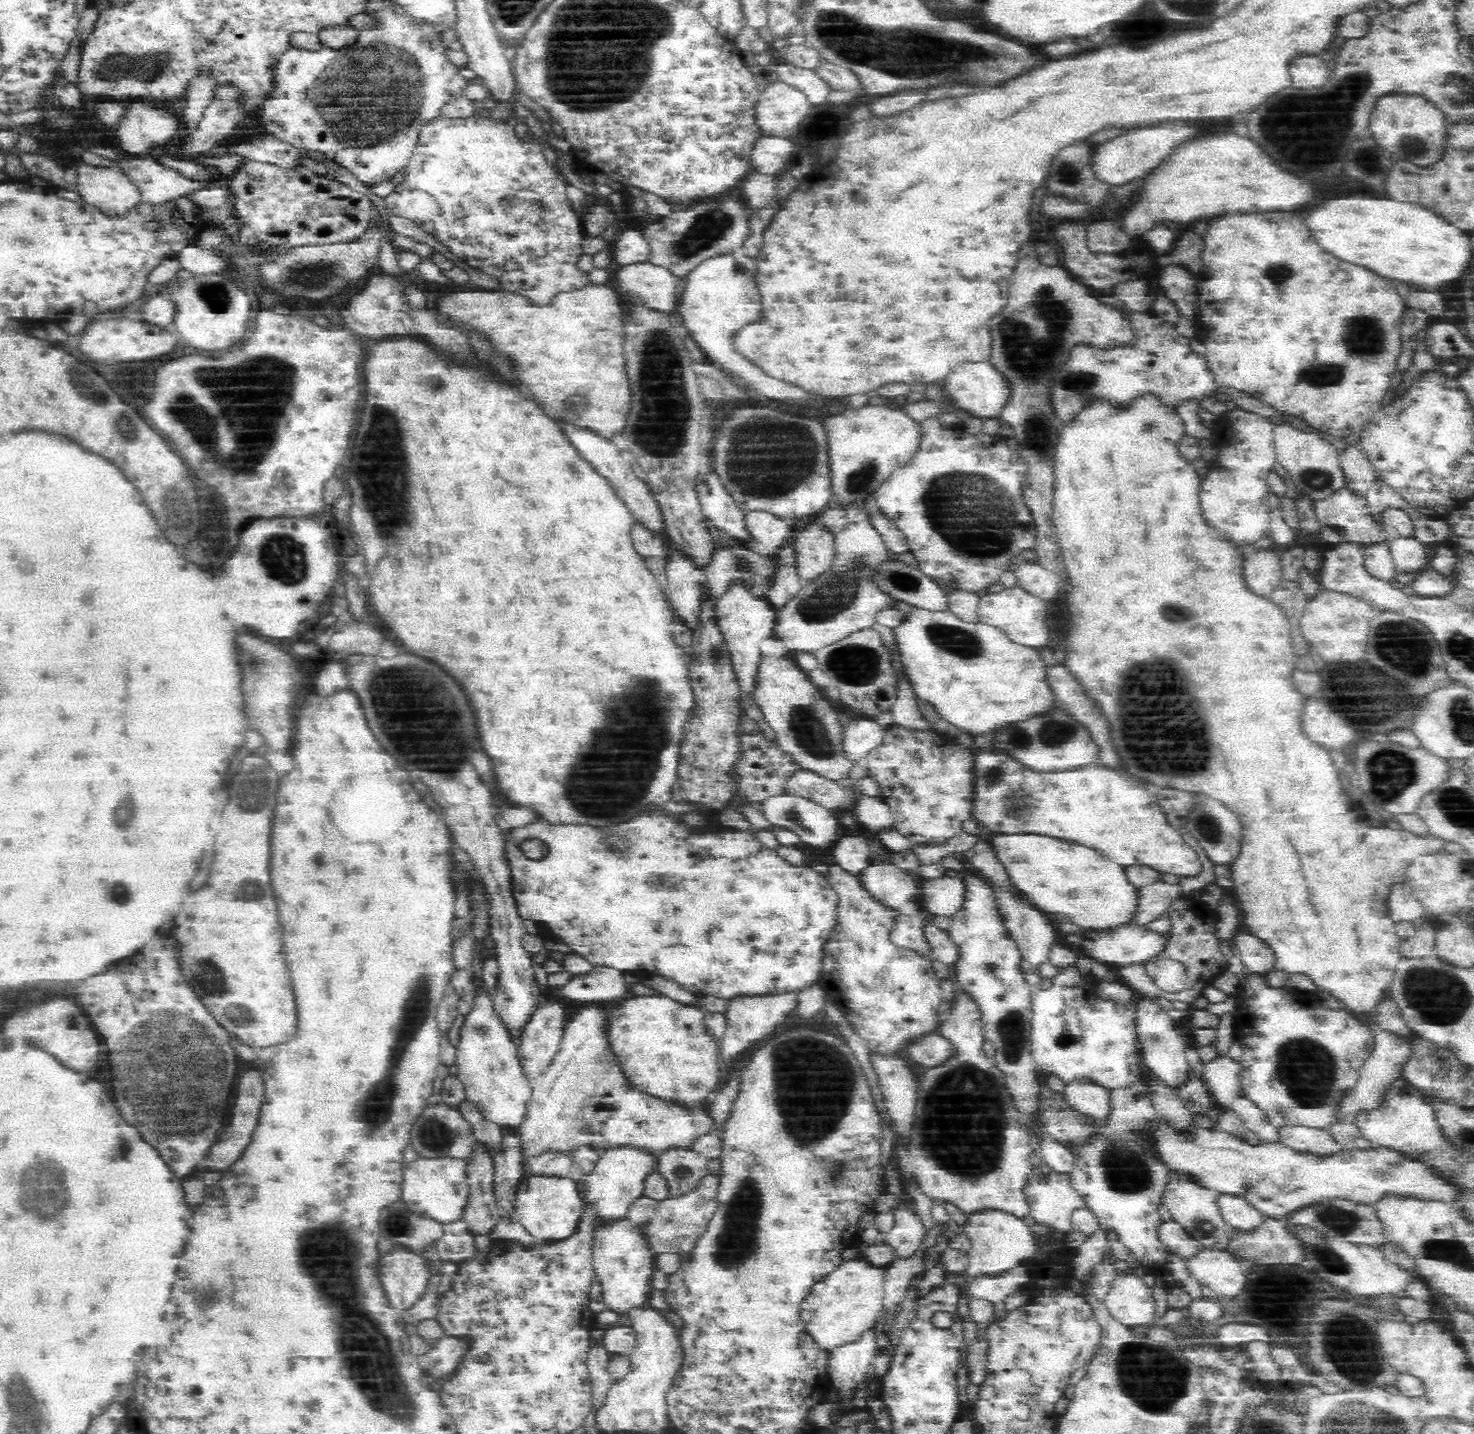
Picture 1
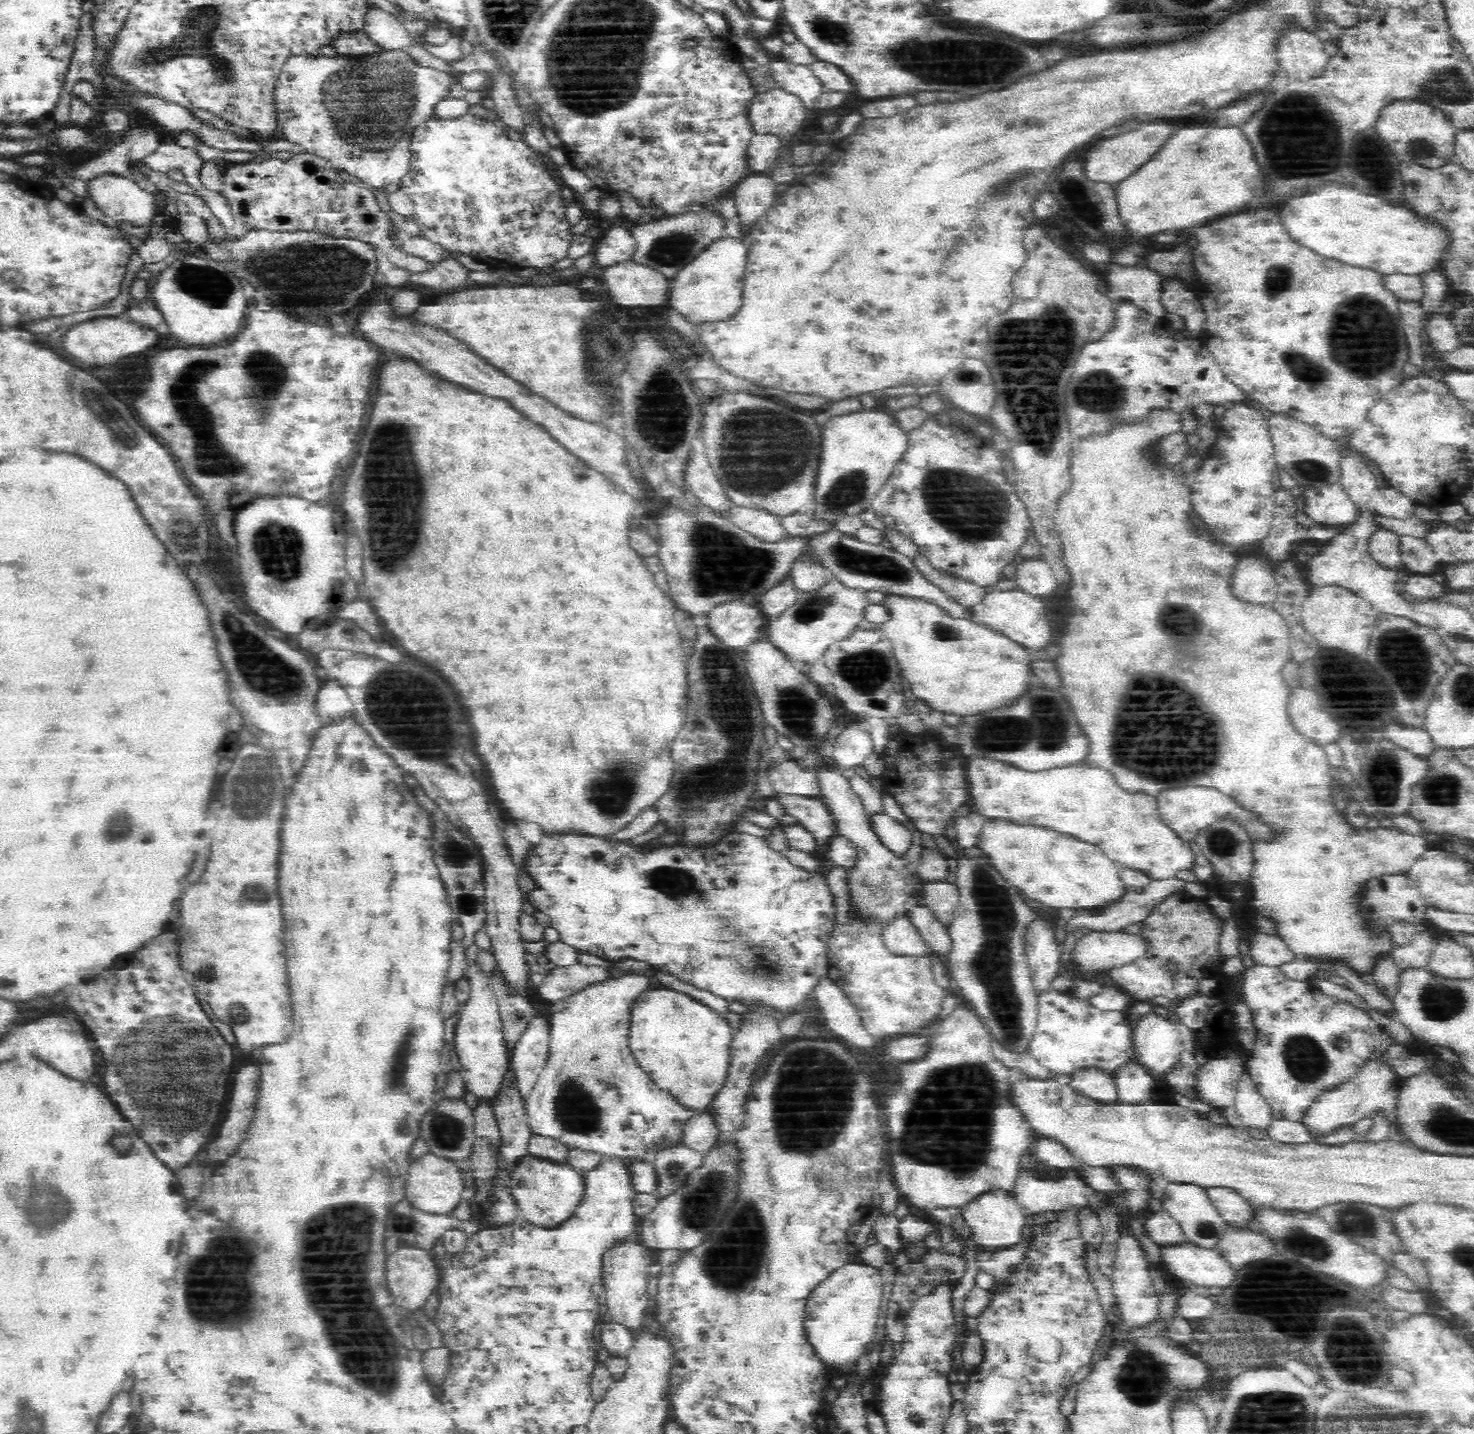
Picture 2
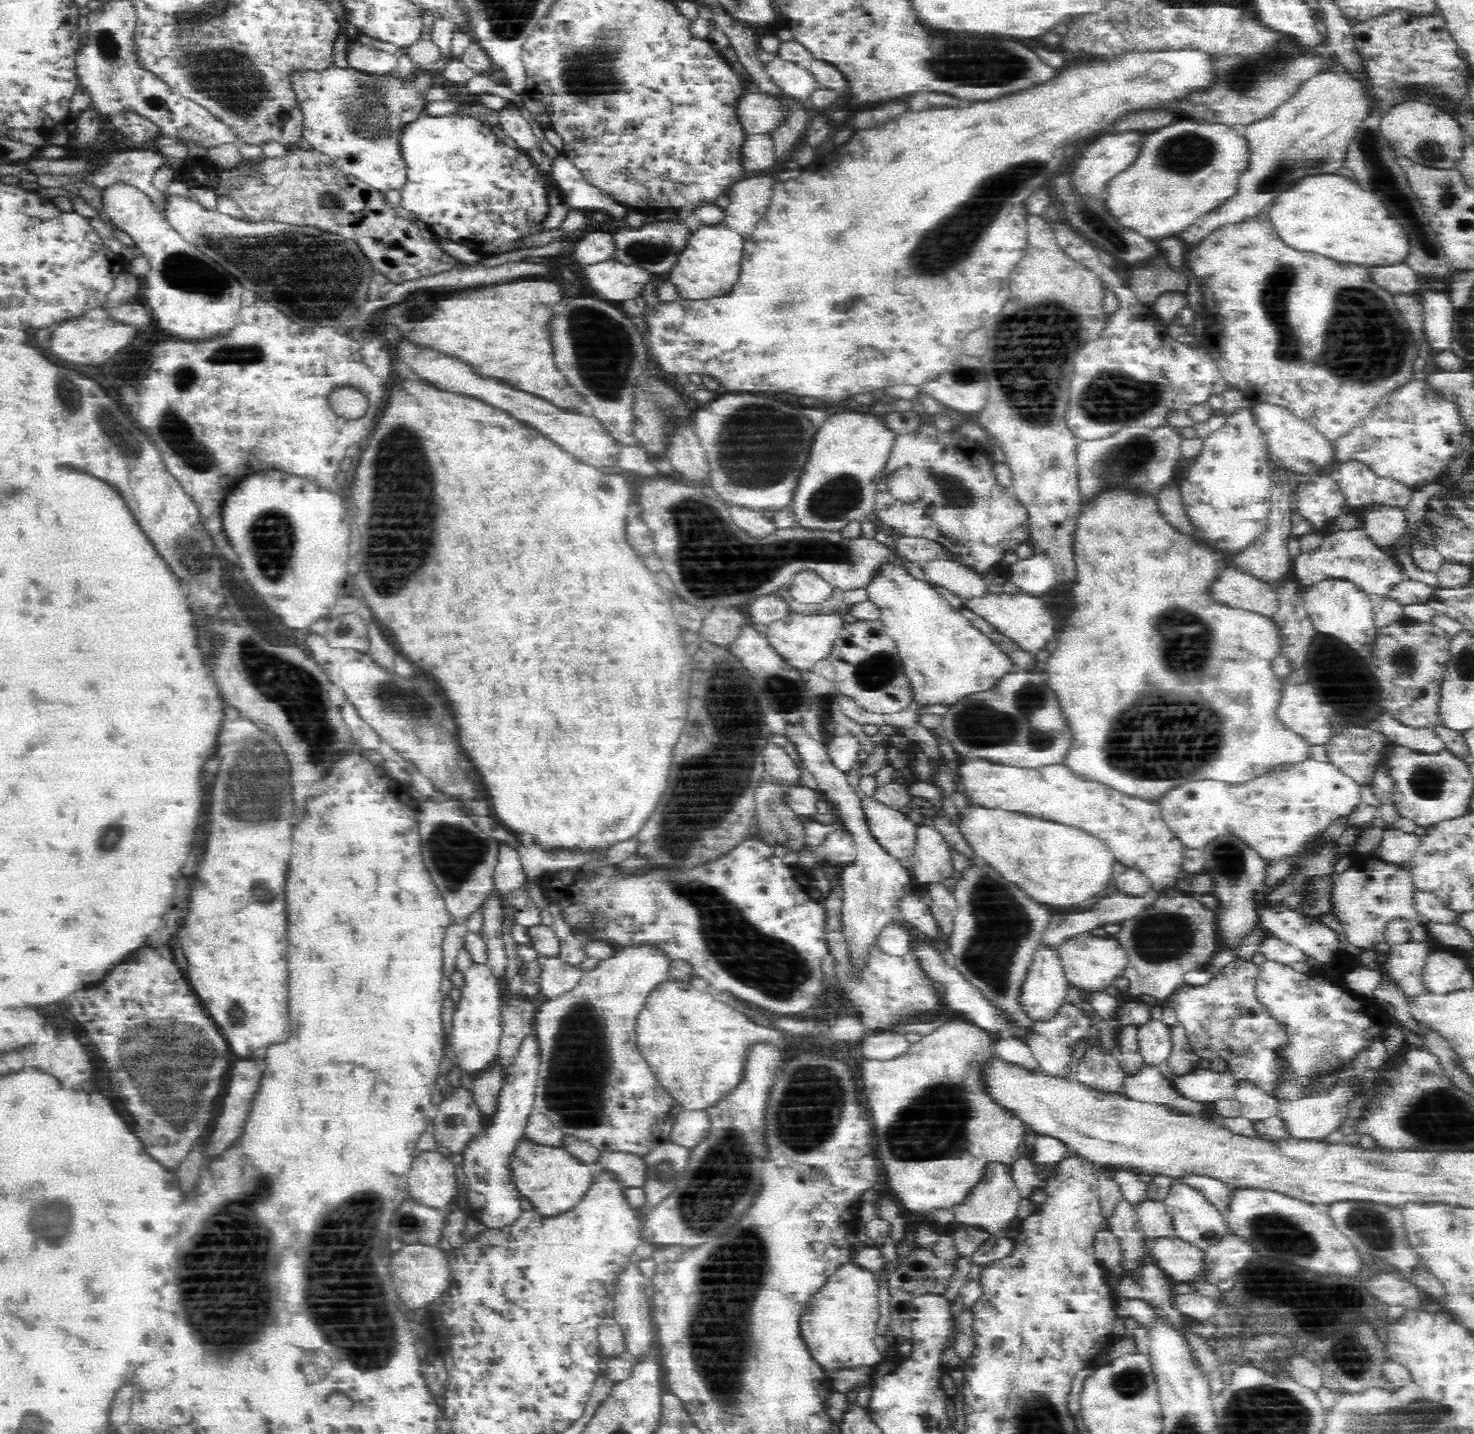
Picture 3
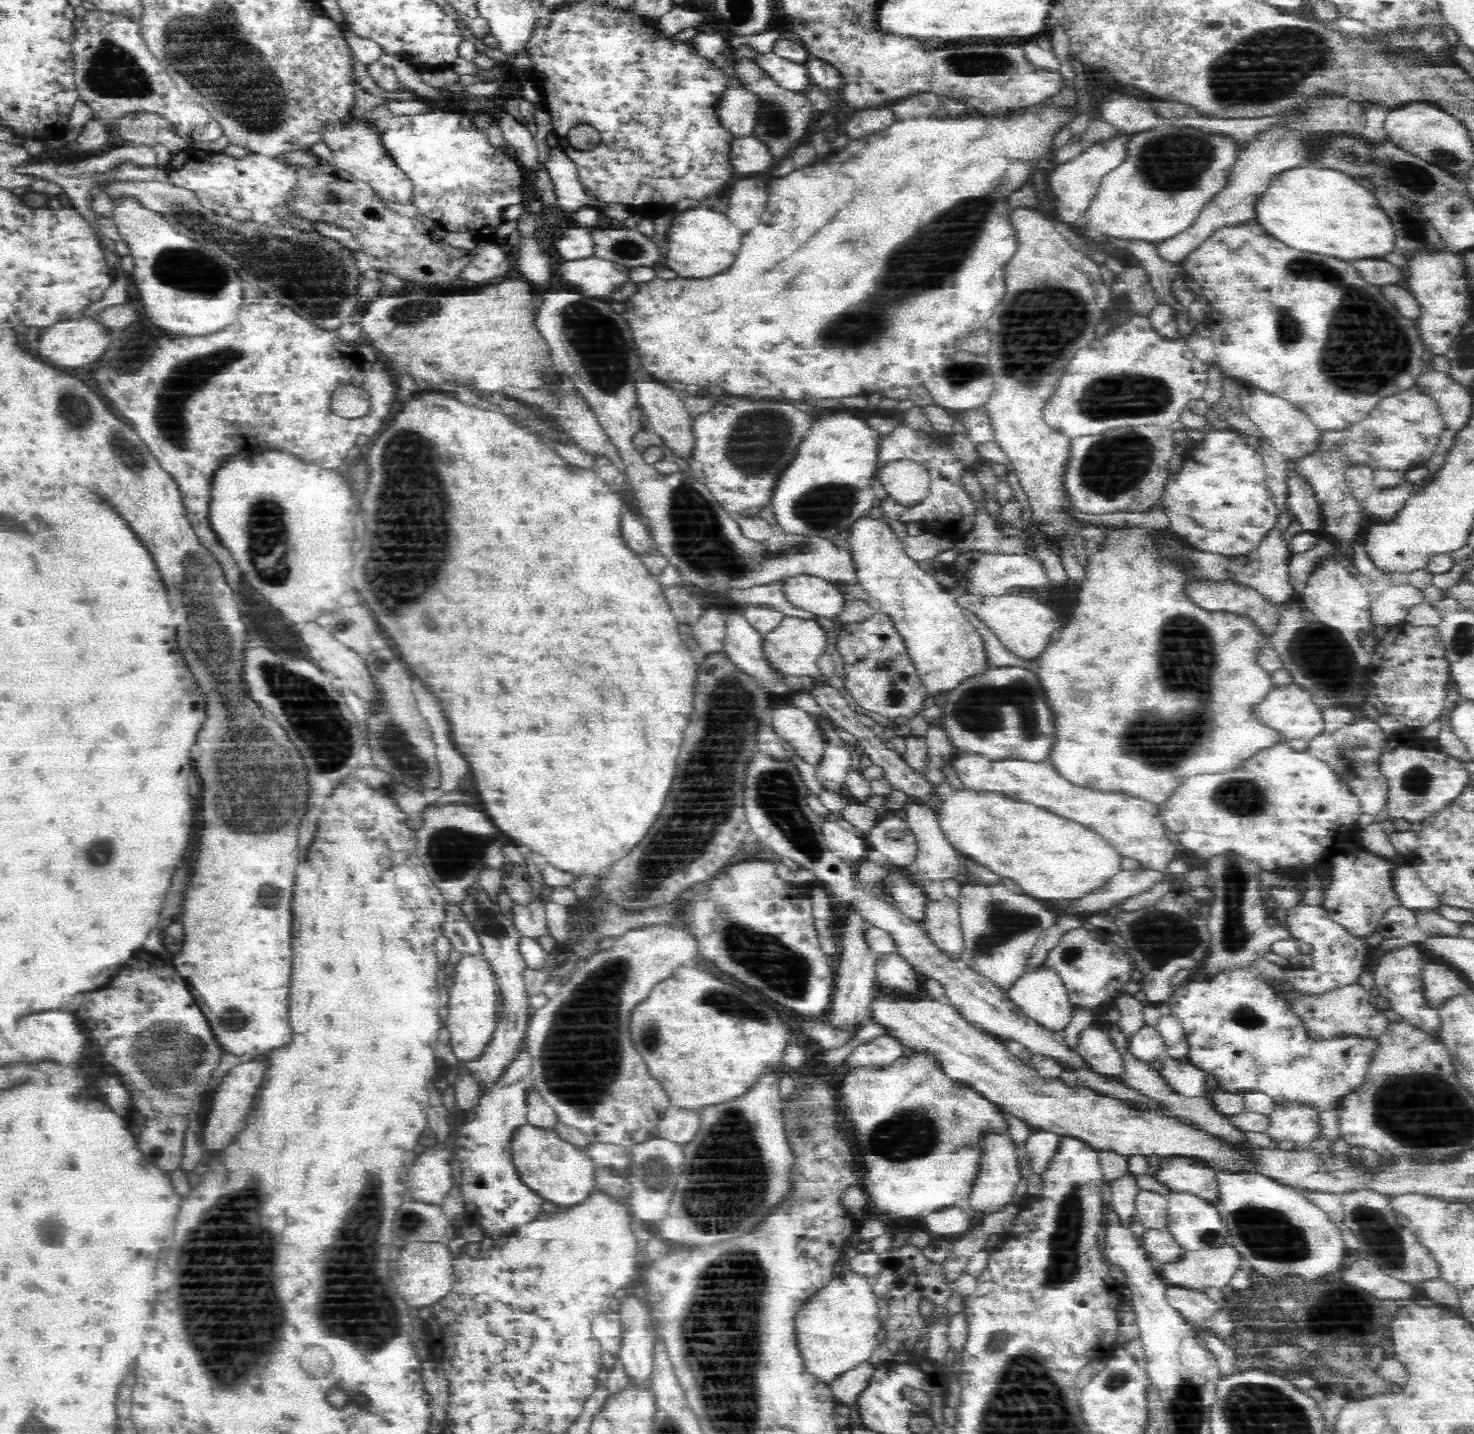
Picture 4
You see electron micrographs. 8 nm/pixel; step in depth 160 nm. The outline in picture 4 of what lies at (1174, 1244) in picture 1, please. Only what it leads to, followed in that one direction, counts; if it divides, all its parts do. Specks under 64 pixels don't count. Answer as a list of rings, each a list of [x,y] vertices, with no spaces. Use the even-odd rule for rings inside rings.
[[[1140,1191],[1136,1197],[1137,1221],[1146,1230],[1167,1230],[1169,1218],[1165,1195]]]

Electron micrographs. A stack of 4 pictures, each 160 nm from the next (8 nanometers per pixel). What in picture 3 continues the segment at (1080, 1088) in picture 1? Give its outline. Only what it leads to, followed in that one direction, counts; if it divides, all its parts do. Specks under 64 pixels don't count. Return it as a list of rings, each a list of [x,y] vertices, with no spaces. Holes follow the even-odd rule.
[[[1090,1049],[1079,1060],[1074,1080],[1096,1092],[1122,1094],[1125,1075],[1118,1065],[1118,1056],[1108,1055],[1100,1049]]]

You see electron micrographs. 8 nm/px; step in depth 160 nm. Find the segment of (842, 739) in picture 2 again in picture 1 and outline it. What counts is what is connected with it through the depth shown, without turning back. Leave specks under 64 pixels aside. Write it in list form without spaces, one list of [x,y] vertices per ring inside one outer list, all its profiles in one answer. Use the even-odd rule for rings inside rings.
[[[852,719],[845,721],[844,726],[844,752],[860,763],[883,741],[887,731],[874,719]]]

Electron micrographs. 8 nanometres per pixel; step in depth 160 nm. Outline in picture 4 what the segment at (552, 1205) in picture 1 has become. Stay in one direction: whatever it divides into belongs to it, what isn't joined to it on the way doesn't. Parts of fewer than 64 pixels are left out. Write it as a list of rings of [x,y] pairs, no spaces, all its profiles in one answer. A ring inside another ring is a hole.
[[[528,1124],[521,1126],[512,1138],[511,1151],[518,1179],[544,1202],[552,1202],[568,1209],[584,1202],[596,1190],[597,1167],[587,1150],[579,1150],[568,1142],[563,1142],[553,1130]]]

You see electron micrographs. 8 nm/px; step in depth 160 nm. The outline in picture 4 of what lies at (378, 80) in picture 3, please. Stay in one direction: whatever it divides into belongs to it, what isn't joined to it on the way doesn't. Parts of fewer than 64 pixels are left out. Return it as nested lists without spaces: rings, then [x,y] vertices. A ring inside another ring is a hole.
[[[354,104],[348,106],[349,112],[345,118],[338,121],[328,121],[327,119],[318,134],[321,142],[332,155],[332,163],[338,165],[342,170],[348,171],[357,180],[370,184],[384,201],[409,204],[413,185],[384,145],[383,132],[386,132],[386,125],[380,126],[377,122],[374,124],[372,120],[369,120],[370,116],[352,118],[353,106]]]

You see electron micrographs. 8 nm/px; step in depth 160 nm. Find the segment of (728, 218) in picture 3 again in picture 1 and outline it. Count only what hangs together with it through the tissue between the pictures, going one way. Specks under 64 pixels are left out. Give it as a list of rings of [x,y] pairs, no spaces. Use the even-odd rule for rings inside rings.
[[[752,171],[747,178],[748,180],[742,184],[740,196],[748,202],[750,208],[761,210],[768,207],[768,201],[775,197],[778,188],[777,177]]]

